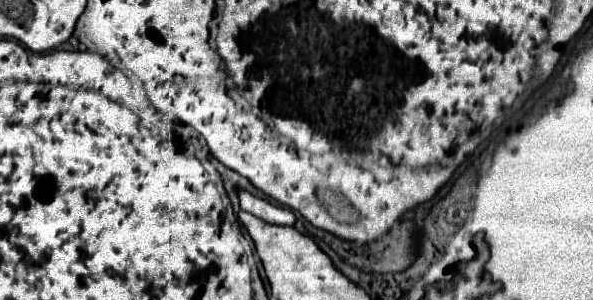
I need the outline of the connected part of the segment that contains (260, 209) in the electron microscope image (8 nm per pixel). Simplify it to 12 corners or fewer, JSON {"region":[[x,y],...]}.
{"region":[[239,195],[241,209],[267,223],[293,225],[295,215],[285,207]]}

